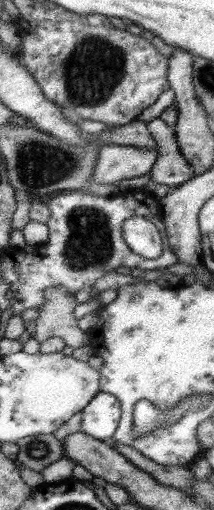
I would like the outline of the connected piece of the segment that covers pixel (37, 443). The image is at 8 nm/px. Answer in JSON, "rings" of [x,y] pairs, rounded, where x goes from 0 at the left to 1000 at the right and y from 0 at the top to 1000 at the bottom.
{"rings":[[[159,851],[93,859],[75,867],[89,875],[79,900],[121,918],[196,925],[243,906],[313,894],[294,869],[252,859],[248,851]]]}

